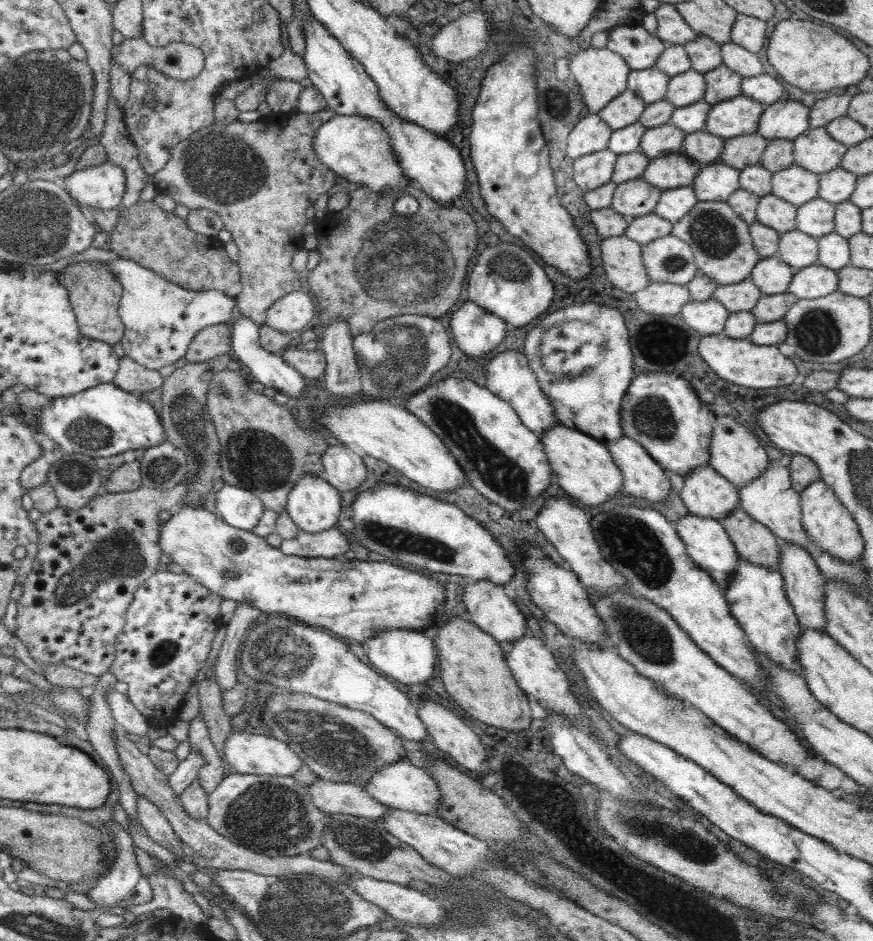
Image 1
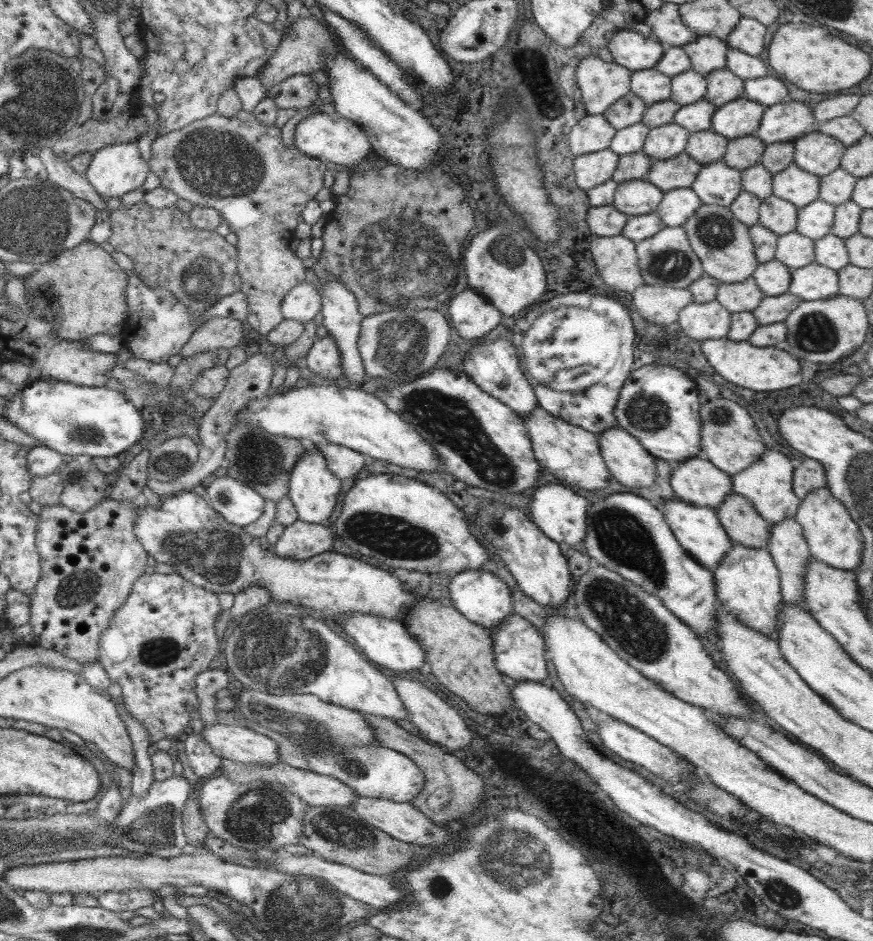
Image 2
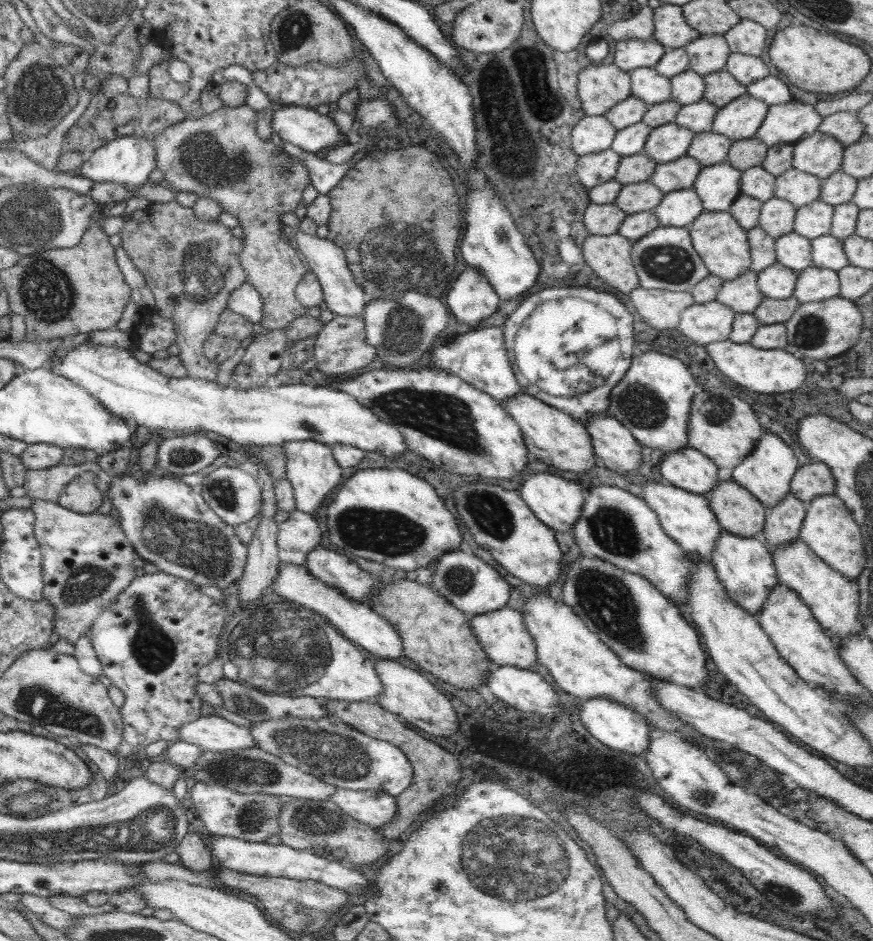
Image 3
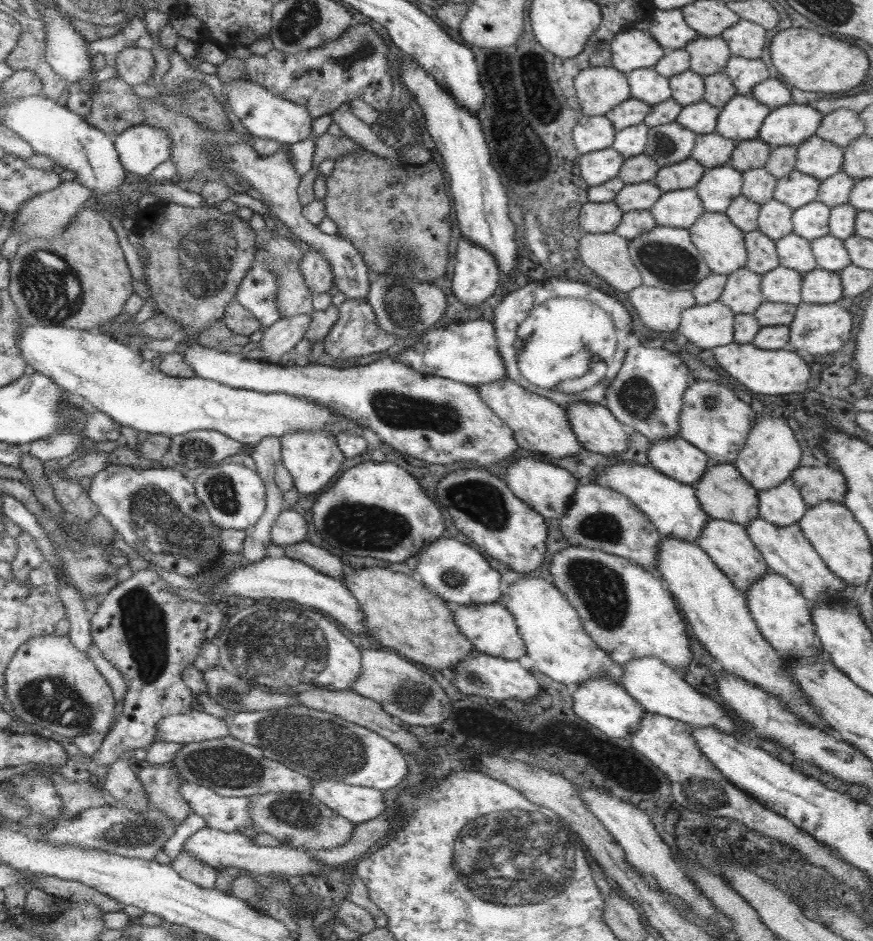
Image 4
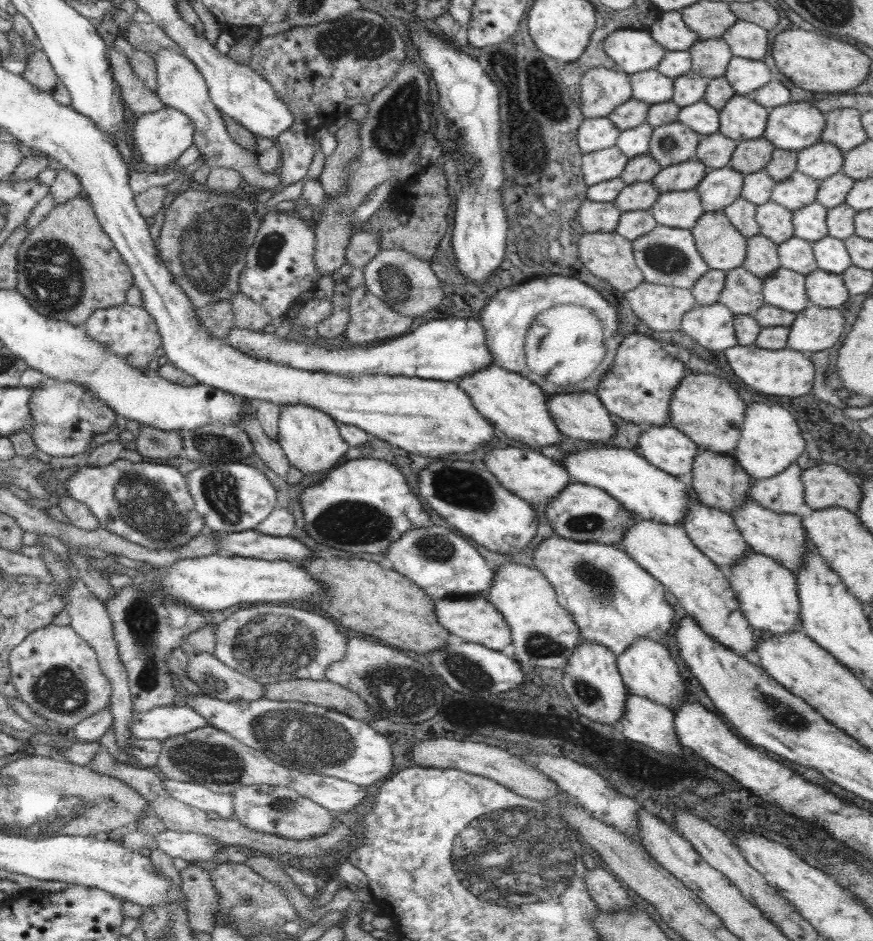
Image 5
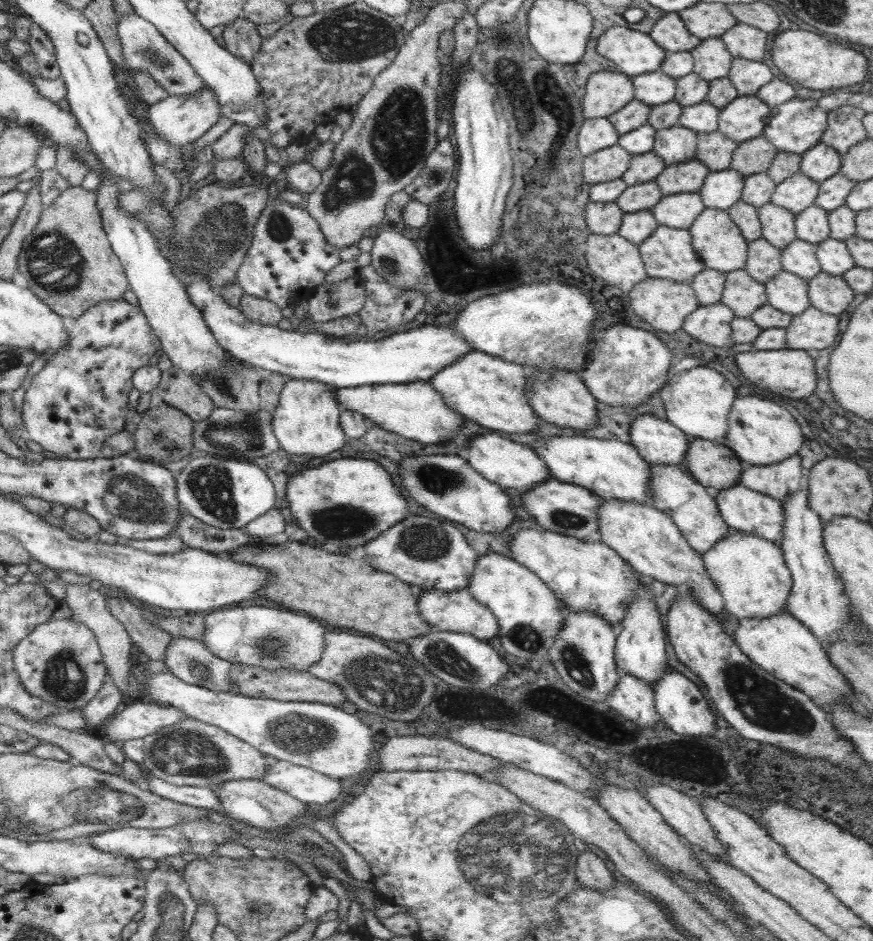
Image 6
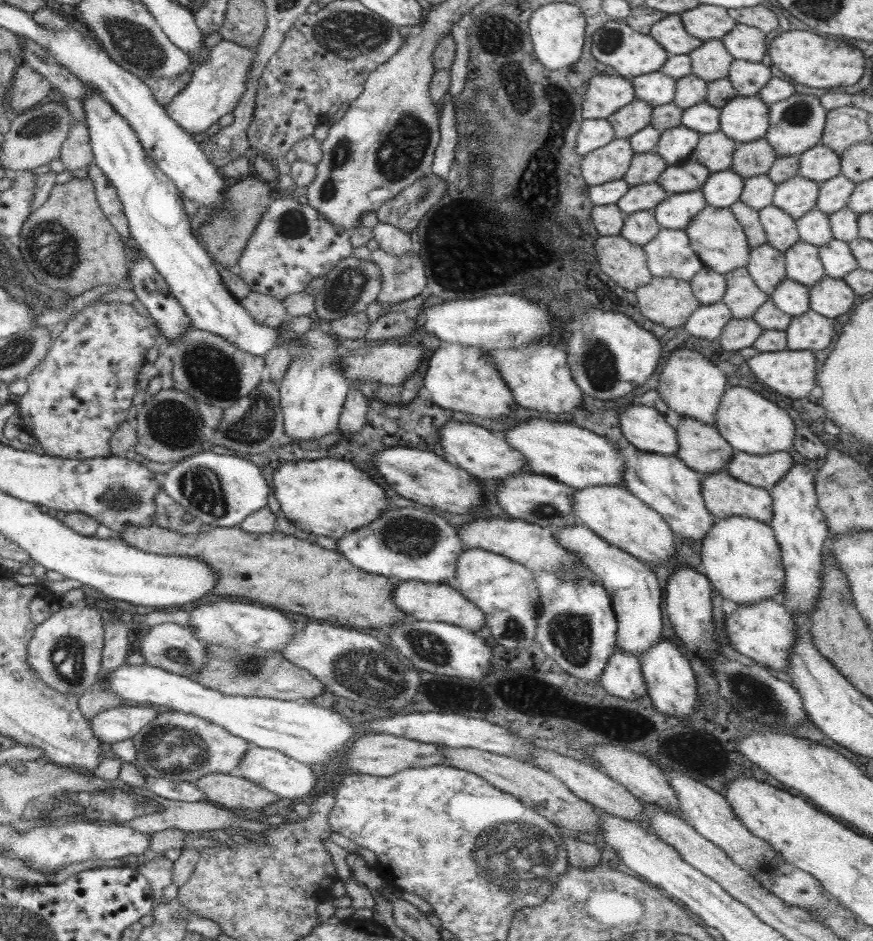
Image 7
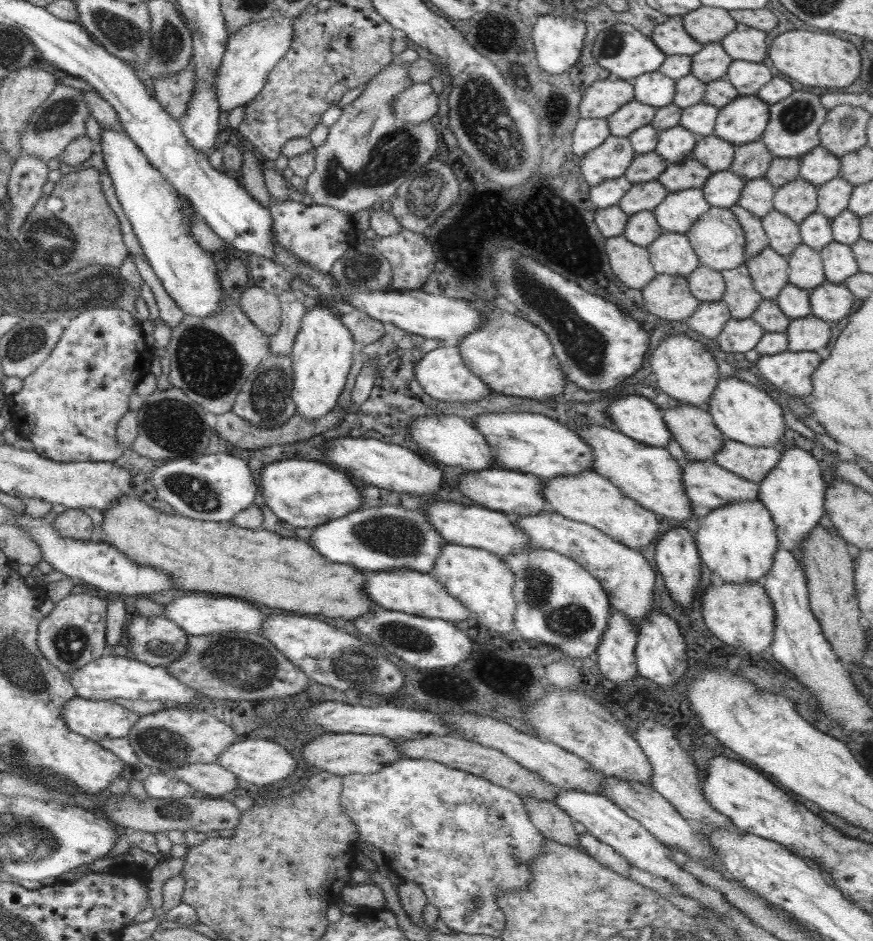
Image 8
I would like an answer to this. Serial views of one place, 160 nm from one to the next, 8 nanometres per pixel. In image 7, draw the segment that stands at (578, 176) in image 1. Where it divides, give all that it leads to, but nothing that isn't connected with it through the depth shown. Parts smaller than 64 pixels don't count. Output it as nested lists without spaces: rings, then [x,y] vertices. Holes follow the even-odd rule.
[[[614,138],[606,146],[583,157],[582,178],[590,187],[623,179],[634,156],[630,140]]]

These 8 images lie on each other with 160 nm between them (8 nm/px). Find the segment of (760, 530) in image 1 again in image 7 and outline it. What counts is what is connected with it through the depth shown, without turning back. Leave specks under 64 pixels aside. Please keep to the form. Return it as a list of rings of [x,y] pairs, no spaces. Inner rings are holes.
[[[681,416],[675,431],[679,446],[675,456],[688,468],[705,476],[726,469],[734,451],[716,426]]]

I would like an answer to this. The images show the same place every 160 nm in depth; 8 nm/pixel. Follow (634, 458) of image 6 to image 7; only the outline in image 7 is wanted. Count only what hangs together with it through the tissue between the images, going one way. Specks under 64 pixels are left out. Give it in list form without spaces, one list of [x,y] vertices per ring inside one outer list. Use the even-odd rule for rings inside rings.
[[[530,420],[502,434],[506,442],[523,456],[530,472],[578,489],[590,486],[622,486],[625,460],[618,456],[613,441],[574,424]]]

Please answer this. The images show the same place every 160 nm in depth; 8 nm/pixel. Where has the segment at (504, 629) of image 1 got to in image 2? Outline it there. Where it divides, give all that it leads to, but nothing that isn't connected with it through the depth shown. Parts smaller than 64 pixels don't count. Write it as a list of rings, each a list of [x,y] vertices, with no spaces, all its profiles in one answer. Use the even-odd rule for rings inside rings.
[[[484,567],[454,574],[449,584],[449,595],[454,608],[457,608],[467,620],[486,630],[496,629],[513,613],[508,585]]]

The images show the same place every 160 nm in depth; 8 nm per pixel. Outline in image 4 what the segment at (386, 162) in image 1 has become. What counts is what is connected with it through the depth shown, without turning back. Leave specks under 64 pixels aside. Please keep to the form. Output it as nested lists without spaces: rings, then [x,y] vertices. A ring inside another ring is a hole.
[[[247,77],[227,80],[227,82],[222,82],[222,85],[224,87],[223,97],[226,99],[225,105],[230,107],[236,118],[253,137],[270,138],[270,140],[280,142],[283,146],[313,138],[313,118],[307,108],[280,96],[274,96],[274,93],[266,90],[261,84],[248,80]]]

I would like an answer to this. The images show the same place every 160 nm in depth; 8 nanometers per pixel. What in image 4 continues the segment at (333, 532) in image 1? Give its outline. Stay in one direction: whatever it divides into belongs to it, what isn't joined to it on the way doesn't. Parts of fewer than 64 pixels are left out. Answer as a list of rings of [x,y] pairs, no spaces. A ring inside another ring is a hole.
[[[283,509],[271,528],[271,542],[278,546],[288,546],[307,539],[306,519],[292,509]]]

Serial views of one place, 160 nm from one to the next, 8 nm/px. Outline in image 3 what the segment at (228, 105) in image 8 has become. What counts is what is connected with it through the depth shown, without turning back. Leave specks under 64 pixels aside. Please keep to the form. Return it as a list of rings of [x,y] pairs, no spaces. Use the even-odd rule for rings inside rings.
[[[124,136],[99,147],[87,154],[85,162],[76,171],[81,177],[98,183],[115,183],[121,188],[140,189],[149,181],[150,174],[156,169],[156,149],[153,142],[143,137]]]

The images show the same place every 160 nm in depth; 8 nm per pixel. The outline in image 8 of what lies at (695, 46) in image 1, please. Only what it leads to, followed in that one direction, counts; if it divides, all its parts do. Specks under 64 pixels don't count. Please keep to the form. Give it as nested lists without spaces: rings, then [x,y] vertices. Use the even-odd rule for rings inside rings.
[[[721,43],[703,44],[702,50],[691,57],[691,73],[705,83],[724,78],[733,61]]]

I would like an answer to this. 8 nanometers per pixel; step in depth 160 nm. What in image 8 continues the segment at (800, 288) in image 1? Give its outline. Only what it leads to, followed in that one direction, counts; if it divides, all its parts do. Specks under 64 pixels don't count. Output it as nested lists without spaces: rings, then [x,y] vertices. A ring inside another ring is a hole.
[[[827,279],[809,293],[812,315],[826,322],[838,322],[848,317],[856,299],[848,288]]]

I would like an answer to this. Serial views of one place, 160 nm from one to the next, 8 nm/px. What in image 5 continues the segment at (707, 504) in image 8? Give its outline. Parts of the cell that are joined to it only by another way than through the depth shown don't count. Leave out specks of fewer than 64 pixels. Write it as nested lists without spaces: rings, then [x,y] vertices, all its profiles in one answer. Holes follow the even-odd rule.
[[[747,498],[739,509],[732,513],[734,524],[740,531],[746,544],[752,550],[777,560],[784,568],[790,569],[796,576],[803,565],[803,554],[807,551],[805,528],[801,516],[788,512],[772,512],[762,508],[753,498]]]

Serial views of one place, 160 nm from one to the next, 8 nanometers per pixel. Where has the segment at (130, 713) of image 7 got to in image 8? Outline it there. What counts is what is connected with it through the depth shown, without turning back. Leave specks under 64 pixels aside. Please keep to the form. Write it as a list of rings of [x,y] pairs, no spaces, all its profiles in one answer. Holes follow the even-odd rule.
[[[74,698],[66,701],[63,719],[67,727],[90,740],[126,737],[141,716],[112,701]]]

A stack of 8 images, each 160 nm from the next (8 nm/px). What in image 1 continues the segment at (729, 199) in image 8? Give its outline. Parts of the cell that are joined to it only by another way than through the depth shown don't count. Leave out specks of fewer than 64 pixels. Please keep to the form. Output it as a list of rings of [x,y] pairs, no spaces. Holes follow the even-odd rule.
[[[720,161],[702,166],[691,187],[699,201],[722,202],[740,189],[740,171]]]

